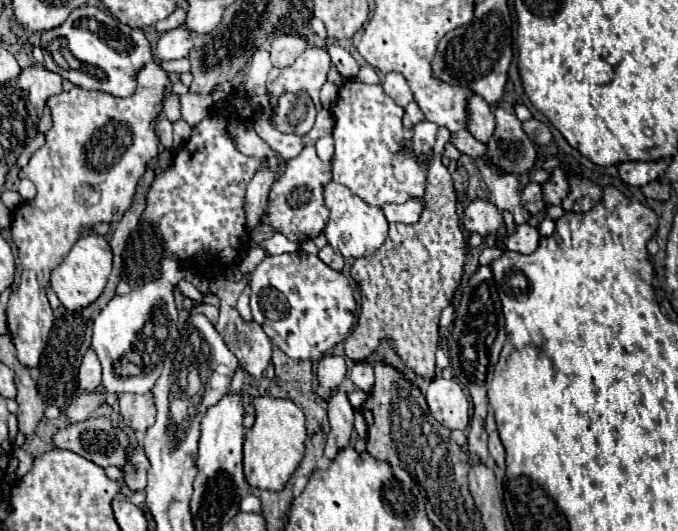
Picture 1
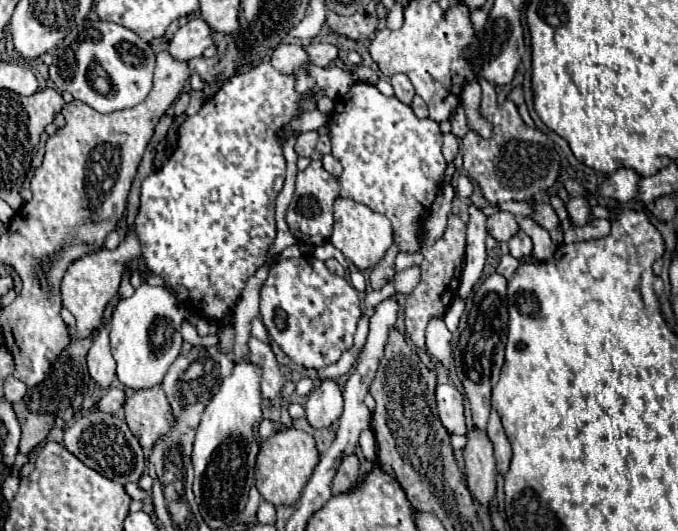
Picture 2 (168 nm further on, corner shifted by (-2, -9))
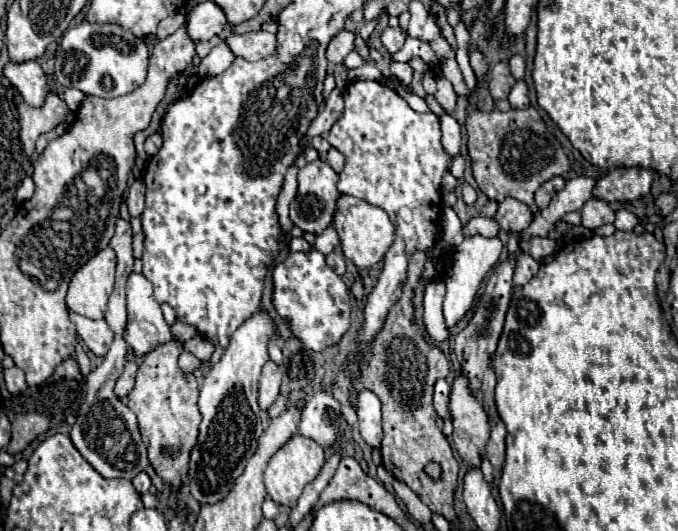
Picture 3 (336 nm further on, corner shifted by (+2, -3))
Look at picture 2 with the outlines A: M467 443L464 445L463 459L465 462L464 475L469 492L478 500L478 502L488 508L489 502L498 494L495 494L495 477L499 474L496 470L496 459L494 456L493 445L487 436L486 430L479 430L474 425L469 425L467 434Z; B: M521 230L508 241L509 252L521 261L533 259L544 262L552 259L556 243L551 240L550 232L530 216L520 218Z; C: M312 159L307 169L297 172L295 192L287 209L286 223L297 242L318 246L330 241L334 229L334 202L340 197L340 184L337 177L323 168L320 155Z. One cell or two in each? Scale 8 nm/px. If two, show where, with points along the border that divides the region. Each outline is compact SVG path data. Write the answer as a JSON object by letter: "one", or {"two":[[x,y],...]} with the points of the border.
{"A":"one","B":{"two":[[521,230],[532,241],[532,258]]},"C":"one"}

